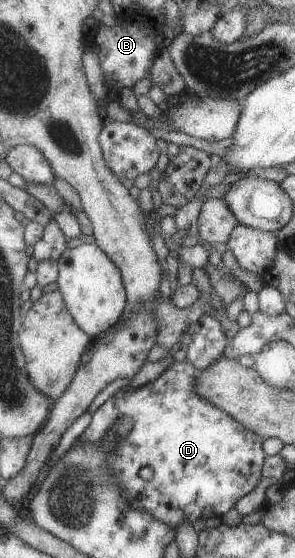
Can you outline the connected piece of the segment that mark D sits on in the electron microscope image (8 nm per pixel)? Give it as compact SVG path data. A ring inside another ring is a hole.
M172 361L160 377L152 383L144 384L132 391L117 391L110 396L92 414L88 427L77 437L80 443L98 443L106 437L106 431L120 419L128 417L132 421L132 429L126 437L118 439L116 447L106 455L106 465L112 471L122 495L128 497L128 505L132 509L148 511L154 519L166 523L175 529L180 523L194 523L196 519L222 517L234 507L234 503L250 493L260 481L260 469L264 461L262 450L263 438L248 429L244 429L227 413L212 405L210 401L198 397L194 393L194 379L199 372L189 361ZM142 467L152 471L150 479L142 479L138 473Z

